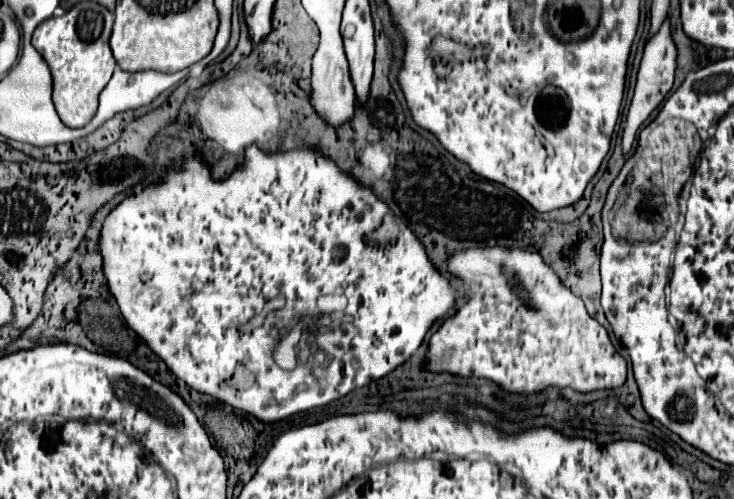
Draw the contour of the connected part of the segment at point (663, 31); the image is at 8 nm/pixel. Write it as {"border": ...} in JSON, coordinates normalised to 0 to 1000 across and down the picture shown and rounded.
{"border":[[[907,38],[907,46],[894,66],[894,74],[888,74],[883,82],[883,90],[877,98],[877,114],[872,122],[872,138],[869,138],[869,154],[866,154],[866,178],[864,178],[864,194],[861,194],[861,206],[858,206],[858,222],[856,222],[856,238],[853,238],[853,255],[850,255],[850,275],[847,275],[850,307],[858,303],[872,251],[886,234],[886,226],[905,202],[905,194],[916,178],[918,142],[921,142],[921,94],[918,94],[918,82],[913,74],[913,46]]]}

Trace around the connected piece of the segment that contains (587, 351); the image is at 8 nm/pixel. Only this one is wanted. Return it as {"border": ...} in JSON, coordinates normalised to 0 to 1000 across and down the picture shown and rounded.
{"border":[[[681,495],[621,503],[610,523],[609,547],[613,555],[620,553],[631,565],[625,569],[627,573],[621,573],[623,585],[628,587],[631,601],[627,601],[628,607],[623,605],[621,629],[613,639],[608,639],[602,647],[602,655],[586,675],[586,703],[580,711],[580,739],[591,743],[591,747],[610,743],[610,747],[621,747],[629,756],[665,756],[673,768],[681,768],[687,780],[692,780],[698,788],[714,788],[714,792],[733,788],[749,772],[755,772],[755,776],[777,772],[779,780],[793,784],[793,788],[815,784],[815,780],[839,780],[839,776],[850,772],[850,764],[853,764],[853,719],[847,711],[842,711],[842,703],[837,699],[837,691],[828,675],[828,663],[809,635],[801,631],[793,599],[787,599],[782,587],[777,587],[774,575],[768,575],[768,571],[763,571],[763,563],[757,563],[757,547],[752,547],[752,539],[747,531],[741,531],[741,523],[733,507],[722,507],[722,503],[711,503],[711,499],[695,503],[695,499],[681,499]]]}

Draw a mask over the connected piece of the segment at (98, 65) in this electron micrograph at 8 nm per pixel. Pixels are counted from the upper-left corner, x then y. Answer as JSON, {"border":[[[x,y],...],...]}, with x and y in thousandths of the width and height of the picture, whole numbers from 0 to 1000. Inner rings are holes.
{"border":[[[117,2],[104,6],[84,34],[68,34],[57,42],[44,70],[44,90],[71,142],[74,210],[79,234],[93,255],[114,255],[128,234],[134,218],[134,190],[155,146],[158,122],[147,90],[153,46],[155,30],[144,14]]]}

